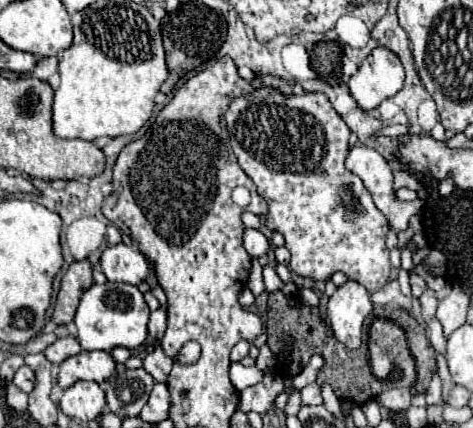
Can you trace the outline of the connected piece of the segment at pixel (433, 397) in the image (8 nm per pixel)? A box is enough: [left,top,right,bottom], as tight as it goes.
[425,375,443,405]

